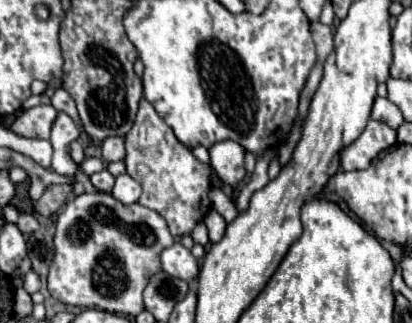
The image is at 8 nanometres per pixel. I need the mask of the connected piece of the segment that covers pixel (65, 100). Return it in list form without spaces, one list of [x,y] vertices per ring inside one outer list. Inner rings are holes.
[[[57,89],[57,91],[55,91],[55,95],[51,97],[51,105],[55,105],[57,111],[67,113],[73,121],[79,121],[77,109],[75,109],[75,101],[71,99],[71,95],[69,95],[65,89]]]

